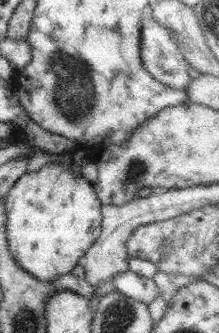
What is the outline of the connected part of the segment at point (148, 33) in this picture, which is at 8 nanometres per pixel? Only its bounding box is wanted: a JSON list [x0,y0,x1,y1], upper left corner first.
[140,18,192,91]

